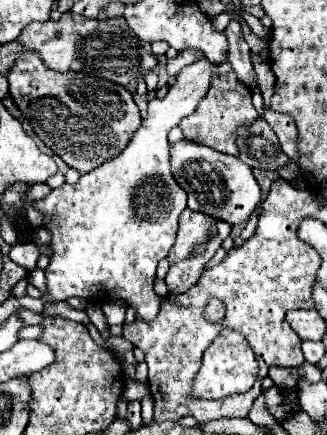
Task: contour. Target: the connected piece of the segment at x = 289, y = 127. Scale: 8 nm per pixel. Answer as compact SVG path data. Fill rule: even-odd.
M265 108L263 119L273 128L273 132L277 134L279 142L281 142L281 150L291 158L291 162L299 164L299 154L297 154L297 126L293 122L291 116L280 114Z

